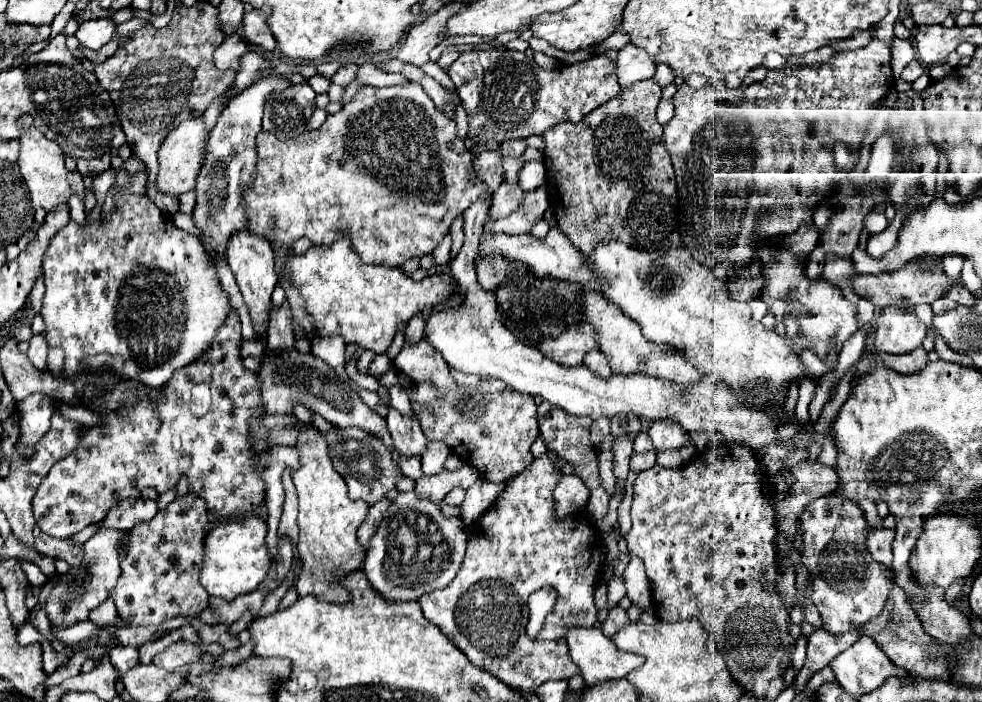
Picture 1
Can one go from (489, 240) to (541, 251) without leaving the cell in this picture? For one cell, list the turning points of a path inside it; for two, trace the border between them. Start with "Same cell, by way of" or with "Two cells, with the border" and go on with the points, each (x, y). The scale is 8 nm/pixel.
Same cell, by way of (536, 253)

